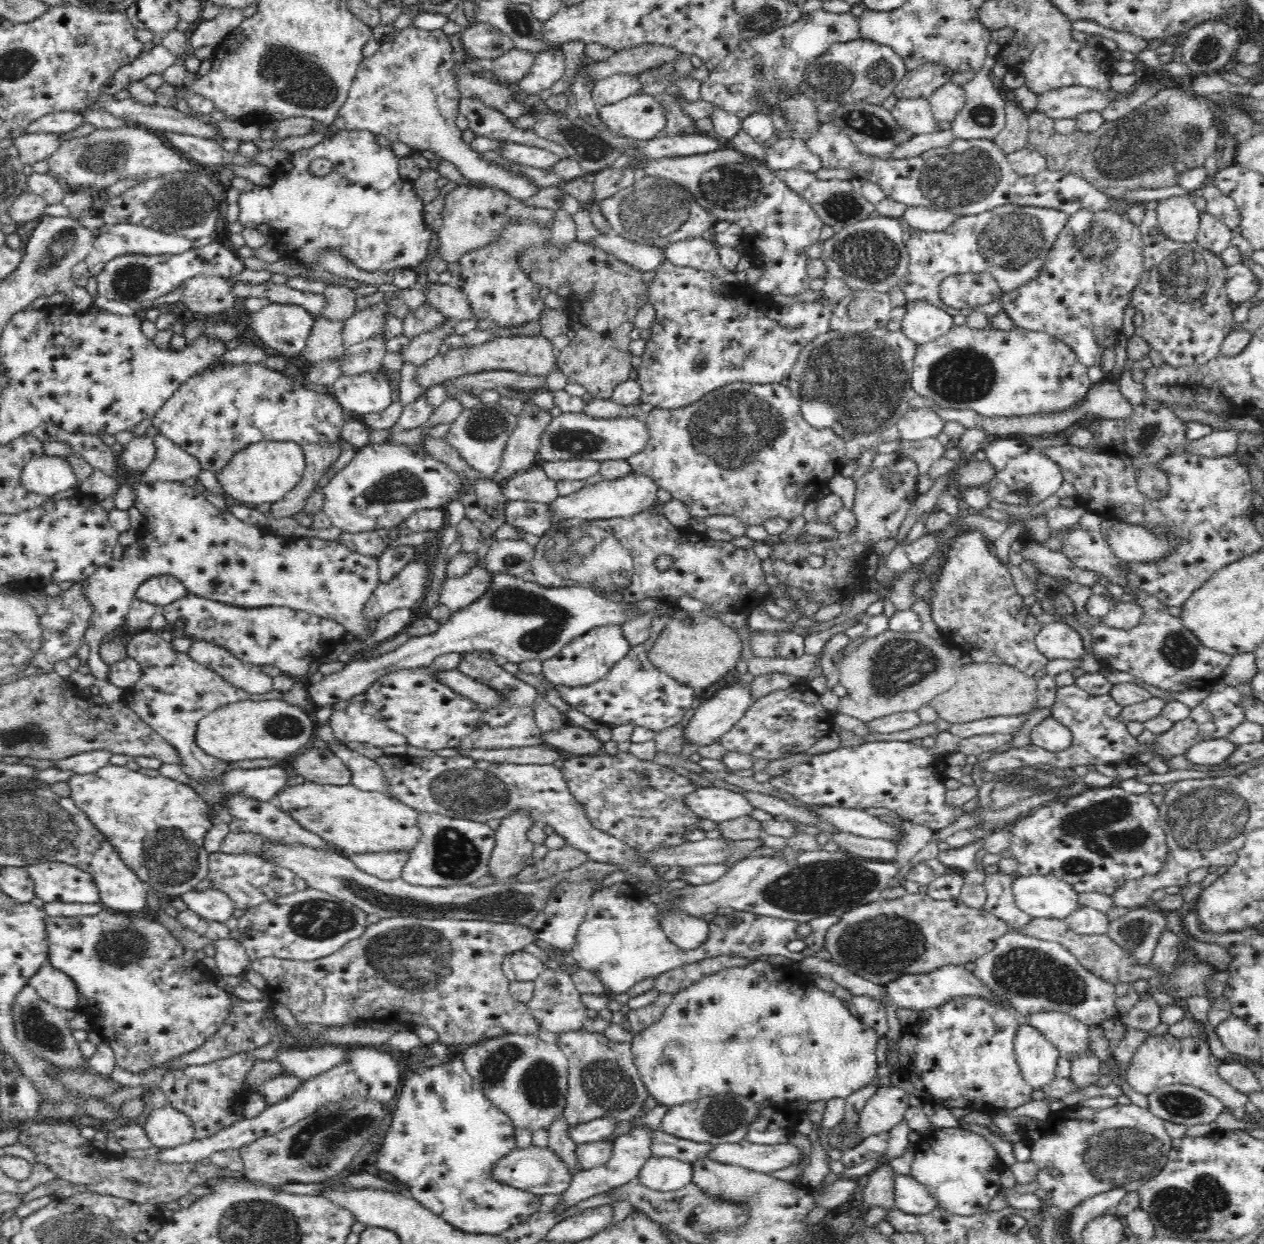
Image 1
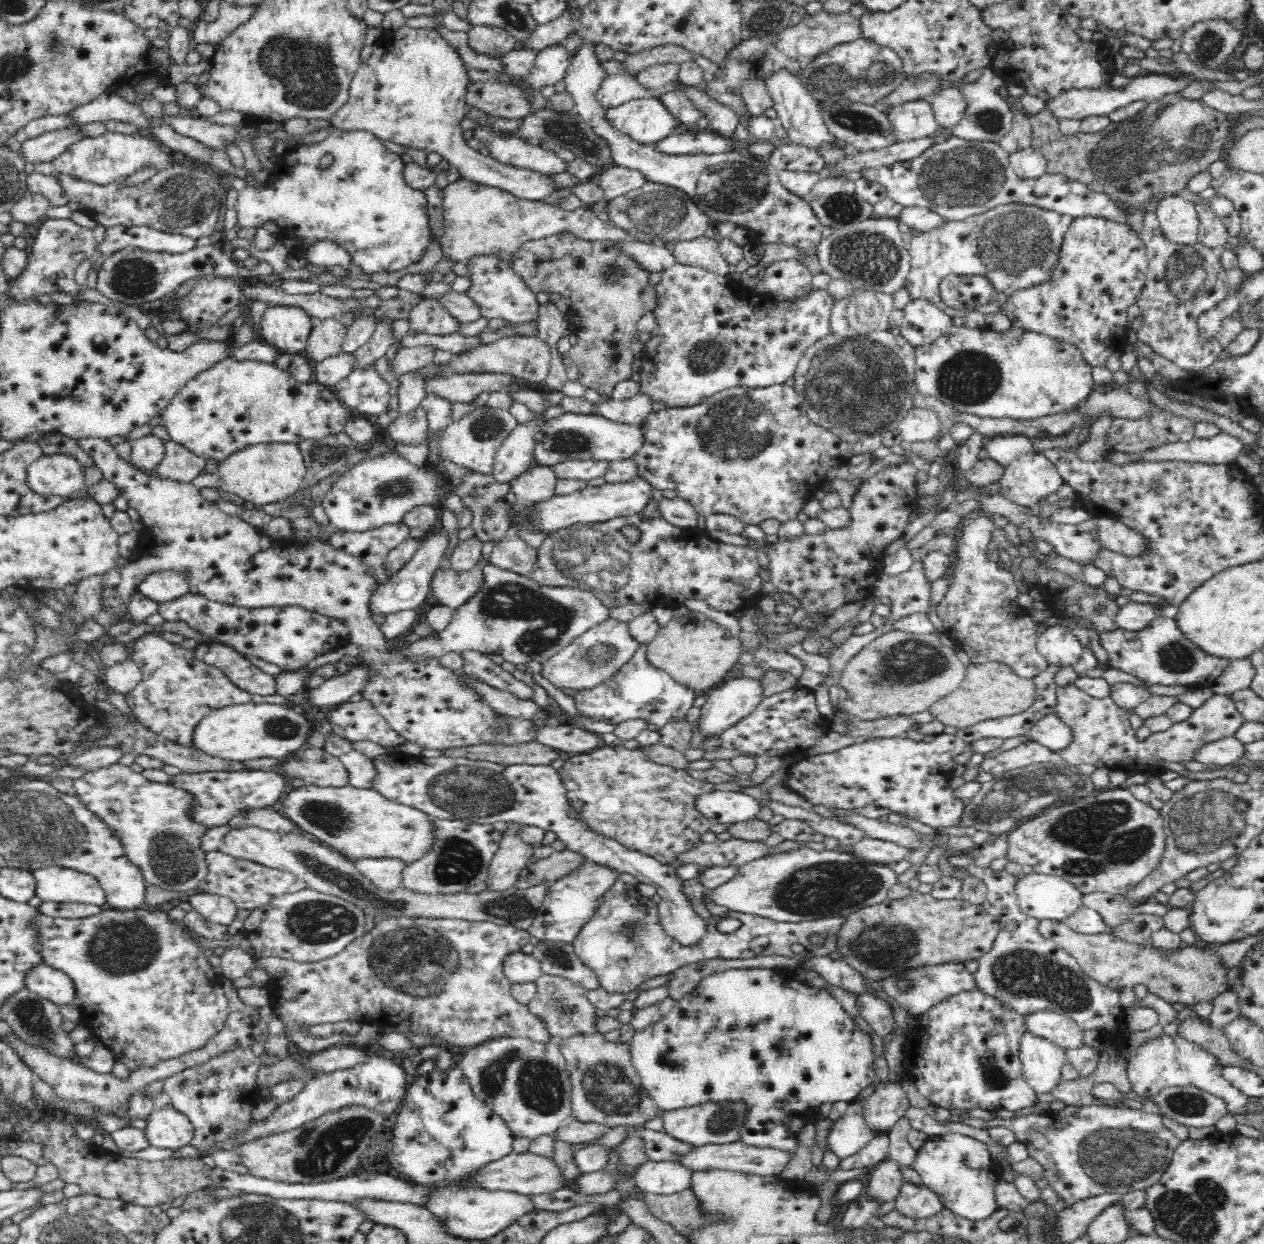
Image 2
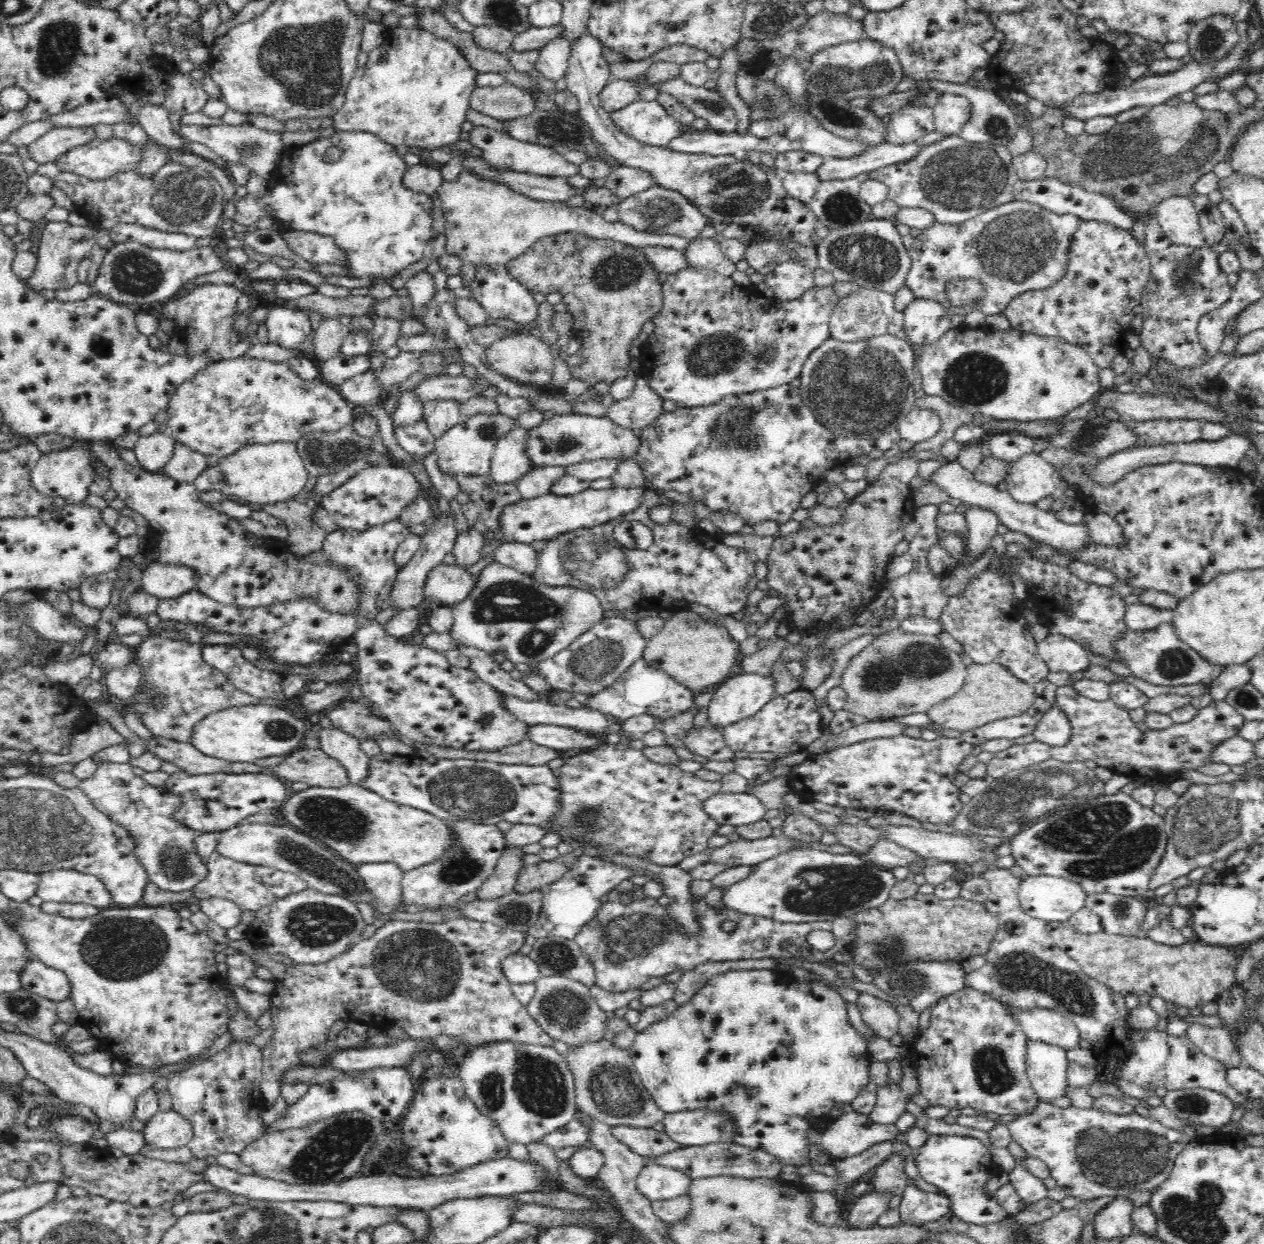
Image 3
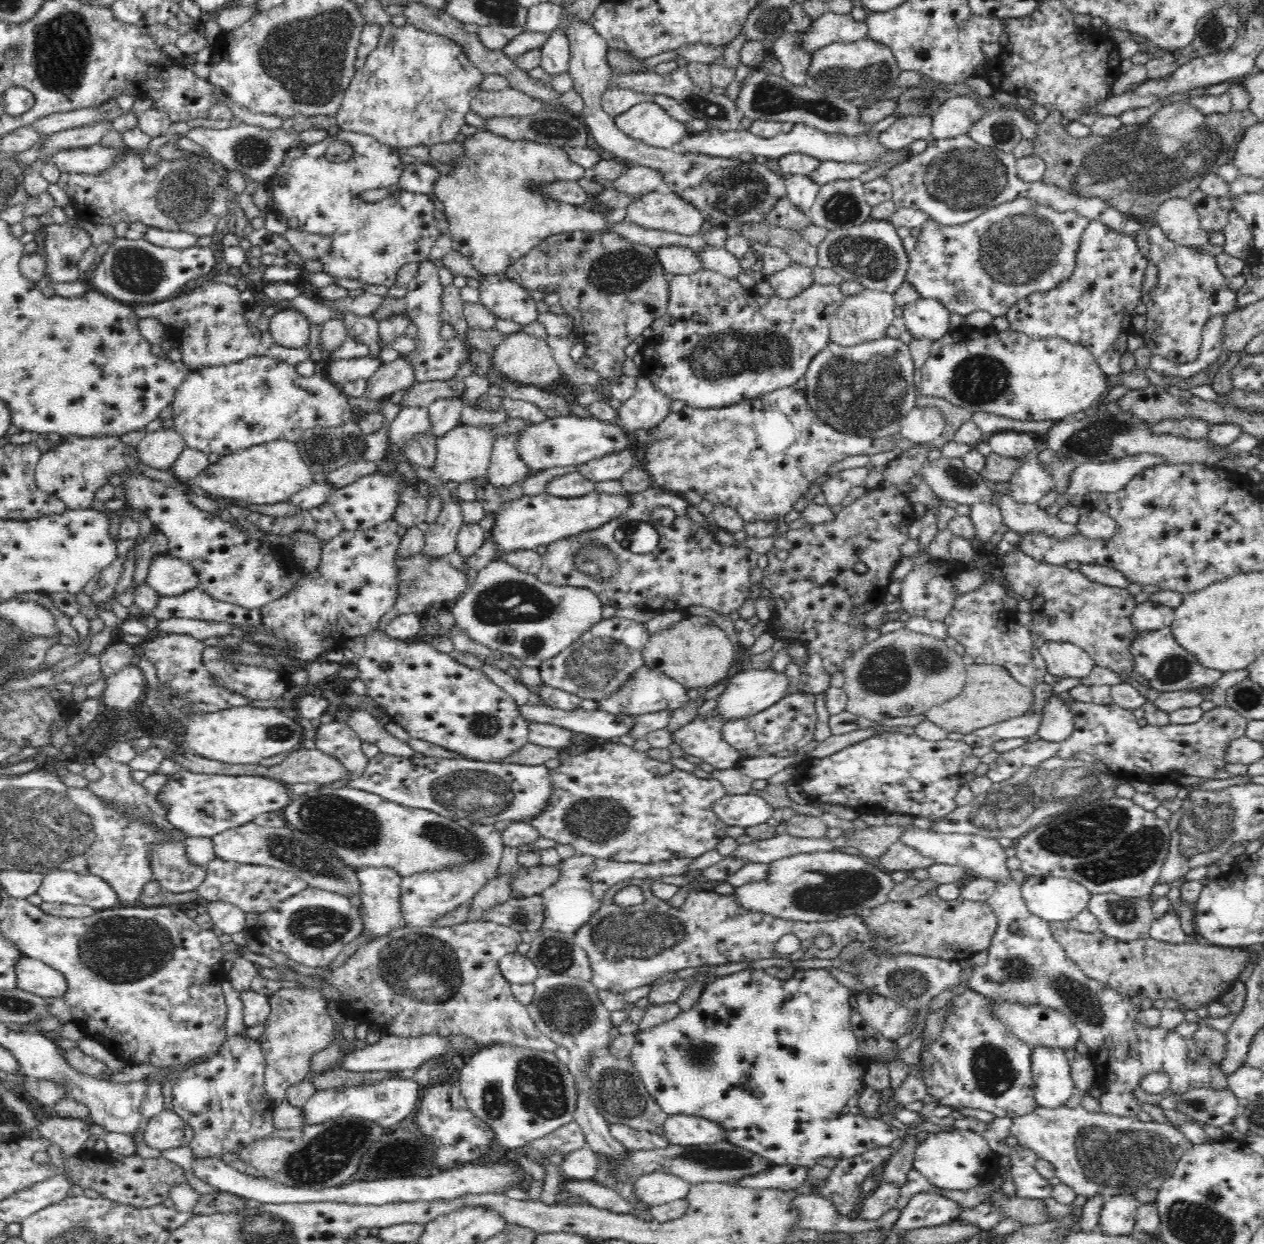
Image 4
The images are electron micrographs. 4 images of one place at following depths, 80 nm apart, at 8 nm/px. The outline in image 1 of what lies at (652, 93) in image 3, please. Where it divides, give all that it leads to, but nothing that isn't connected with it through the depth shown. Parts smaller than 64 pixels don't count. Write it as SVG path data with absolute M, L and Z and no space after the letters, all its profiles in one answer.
M616 73L593 86L592 101L597 108L620 102L632 94L642 94L642 85L637 75Z

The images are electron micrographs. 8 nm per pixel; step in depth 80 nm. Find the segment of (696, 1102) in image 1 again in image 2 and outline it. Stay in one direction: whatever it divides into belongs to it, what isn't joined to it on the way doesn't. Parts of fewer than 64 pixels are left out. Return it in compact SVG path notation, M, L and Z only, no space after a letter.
M740 1099L706 1101L694 1106L663 1111L663 1126L666 1134L682 1142L701 1147L707 1144L728 1144L740 1141L748 1117L748 1105Z

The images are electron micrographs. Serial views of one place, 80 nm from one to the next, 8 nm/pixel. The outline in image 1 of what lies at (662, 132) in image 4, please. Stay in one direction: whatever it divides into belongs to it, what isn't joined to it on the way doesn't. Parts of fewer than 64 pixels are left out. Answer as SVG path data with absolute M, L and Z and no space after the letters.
M632 94L620 102L598 109L601 124L613 133L648 140L658 136L665 125L662 107L650 94Z

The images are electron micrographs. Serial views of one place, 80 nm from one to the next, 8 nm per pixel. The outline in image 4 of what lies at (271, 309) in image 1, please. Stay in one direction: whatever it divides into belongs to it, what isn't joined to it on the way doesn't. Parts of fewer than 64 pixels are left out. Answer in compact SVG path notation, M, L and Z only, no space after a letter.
M280 308L270 317L269 332L276 344L288 349L299 349L309 344L312 328L304 313Z

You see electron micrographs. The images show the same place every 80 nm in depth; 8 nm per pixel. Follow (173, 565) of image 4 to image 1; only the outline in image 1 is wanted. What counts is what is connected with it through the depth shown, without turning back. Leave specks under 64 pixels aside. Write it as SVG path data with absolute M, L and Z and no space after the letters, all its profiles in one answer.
M151 577L136 592L135 598L155 606L172 604L187 595L186 587L173 577Z

